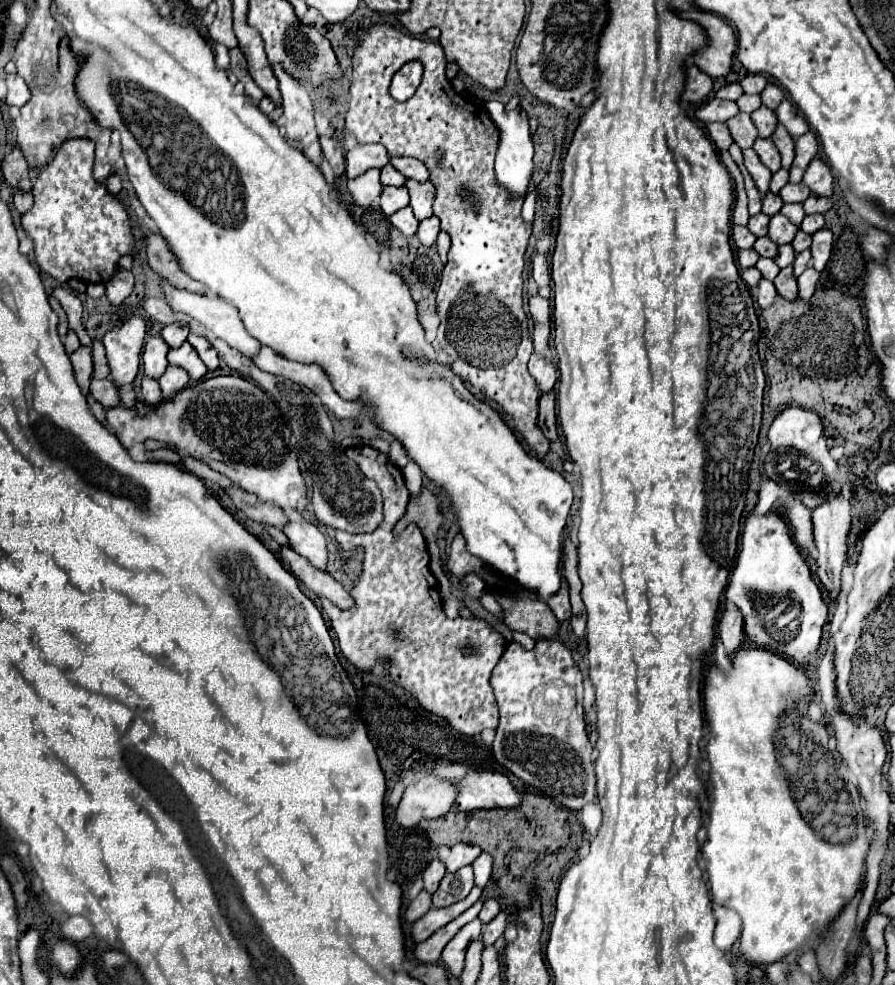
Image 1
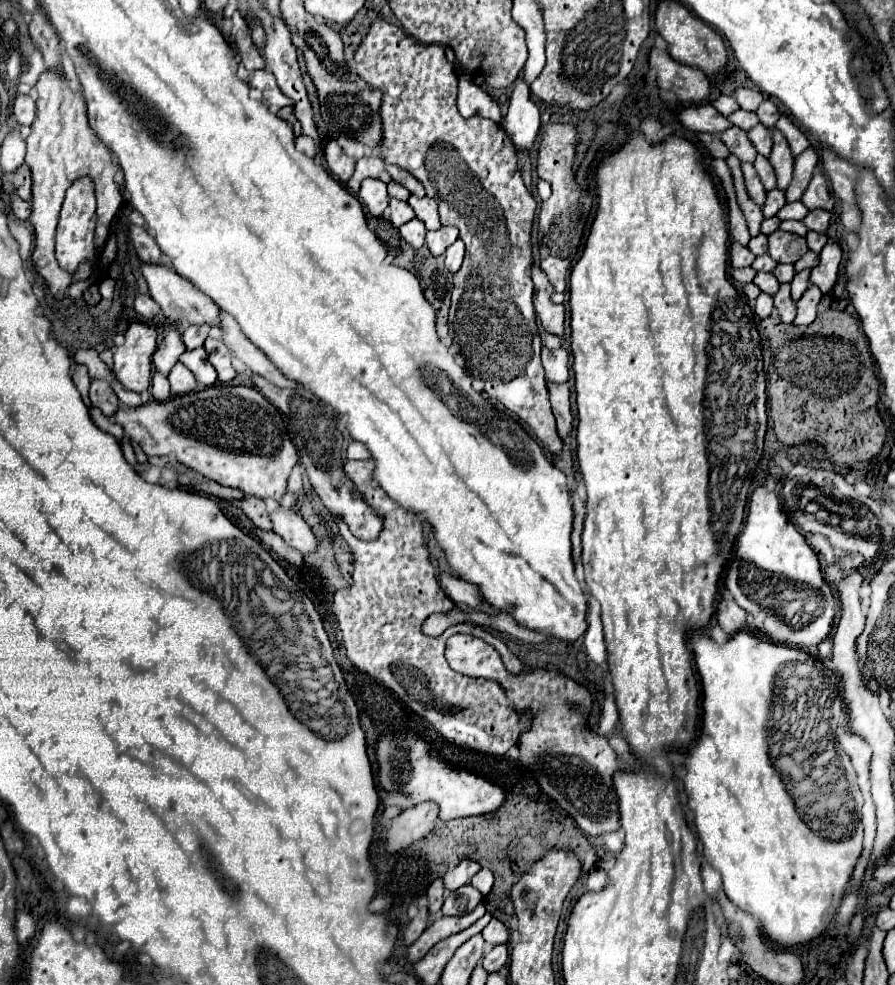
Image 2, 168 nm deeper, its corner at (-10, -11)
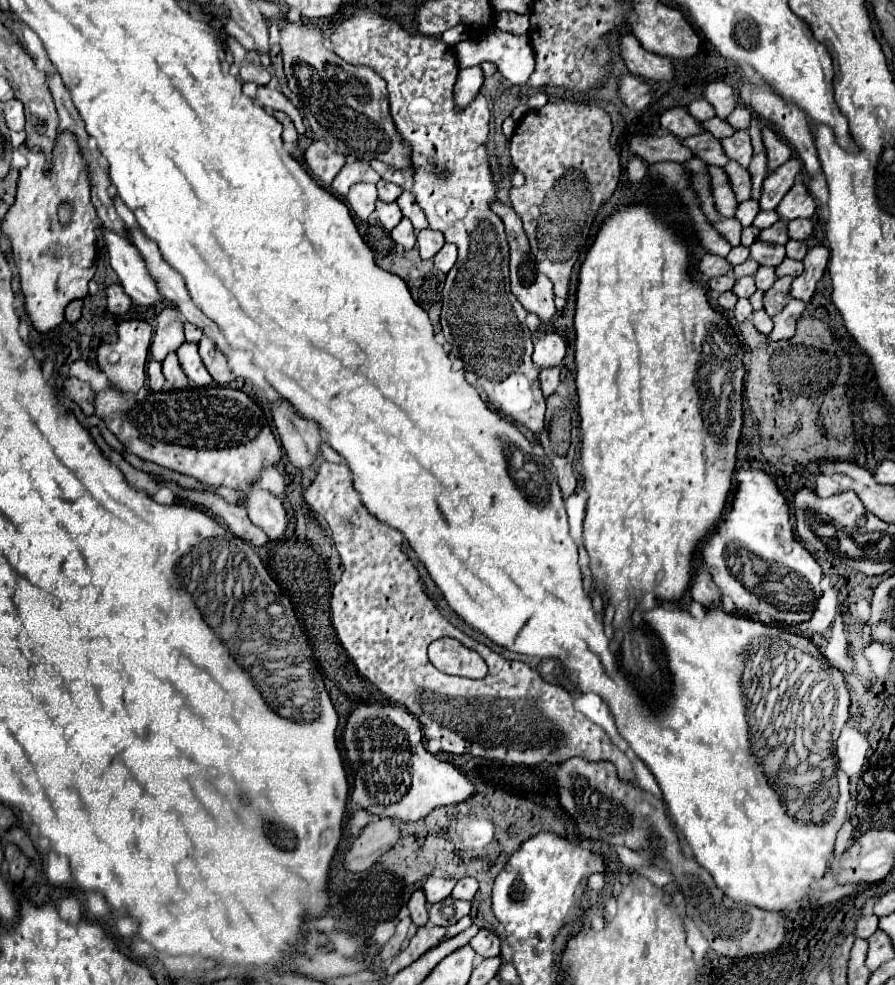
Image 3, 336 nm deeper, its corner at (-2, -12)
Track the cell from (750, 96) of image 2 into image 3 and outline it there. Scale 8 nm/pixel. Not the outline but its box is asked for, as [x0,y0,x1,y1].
[702,81,738,119]

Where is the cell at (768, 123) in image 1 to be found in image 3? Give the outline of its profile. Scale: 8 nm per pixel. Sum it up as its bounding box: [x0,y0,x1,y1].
[720,131,752,167]

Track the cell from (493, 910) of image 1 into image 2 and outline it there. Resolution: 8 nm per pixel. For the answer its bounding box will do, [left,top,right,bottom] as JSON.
[482,918,508,946]

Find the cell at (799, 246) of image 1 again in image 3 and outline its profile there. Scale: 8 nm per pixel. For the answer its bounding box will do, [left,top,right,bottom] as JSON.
[776,257,802,277]

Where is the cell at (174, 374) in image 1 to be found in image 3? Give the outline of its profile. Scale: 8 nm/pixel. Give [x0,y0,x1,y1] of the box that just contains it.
[162,353,188,389]

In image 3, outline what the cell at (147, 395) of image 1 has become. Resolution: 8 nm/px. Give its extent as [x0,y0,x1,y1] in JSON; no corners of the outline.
[148,359,164,391]

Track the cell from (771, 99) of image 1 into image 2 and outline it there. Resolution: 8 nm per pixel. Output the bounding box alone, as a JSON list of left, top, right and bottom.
[756,100,782,128]

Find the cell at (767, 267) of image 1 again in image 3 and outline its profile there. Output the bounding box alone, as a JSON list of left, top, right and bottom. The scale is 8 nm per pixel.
[732,277,756,297]

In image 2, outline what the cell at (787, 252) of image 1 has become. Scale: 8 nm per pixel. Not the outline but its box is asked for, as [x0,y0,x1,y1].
[774,264,794,284]

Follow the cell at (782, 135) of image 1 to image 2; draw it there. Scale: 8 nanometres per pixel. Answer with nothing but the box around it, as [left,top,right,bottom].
[770,130,794,190]

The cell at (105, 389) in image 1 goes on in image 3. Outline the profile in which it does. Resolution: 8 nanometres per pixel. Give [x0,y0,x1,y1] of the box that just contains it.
[64,377,94,415]

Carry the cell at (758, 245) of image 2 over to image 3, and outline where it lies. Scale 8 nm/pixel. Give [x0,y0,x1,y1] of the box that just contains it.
[726,247,748,267]

